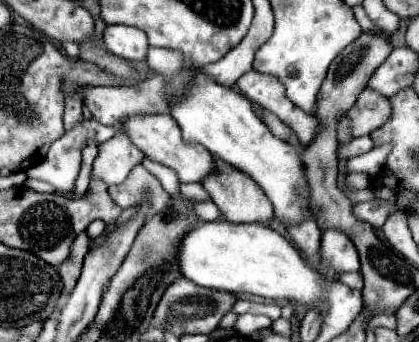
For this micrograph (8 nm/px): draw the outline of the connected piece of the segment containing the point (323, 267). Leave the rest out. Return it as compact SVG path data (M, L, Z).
M326 230L322 234L322 264L316 268L324 278L334 280L334 272L358 272L360 260L354 244L344 232L338 230Z

